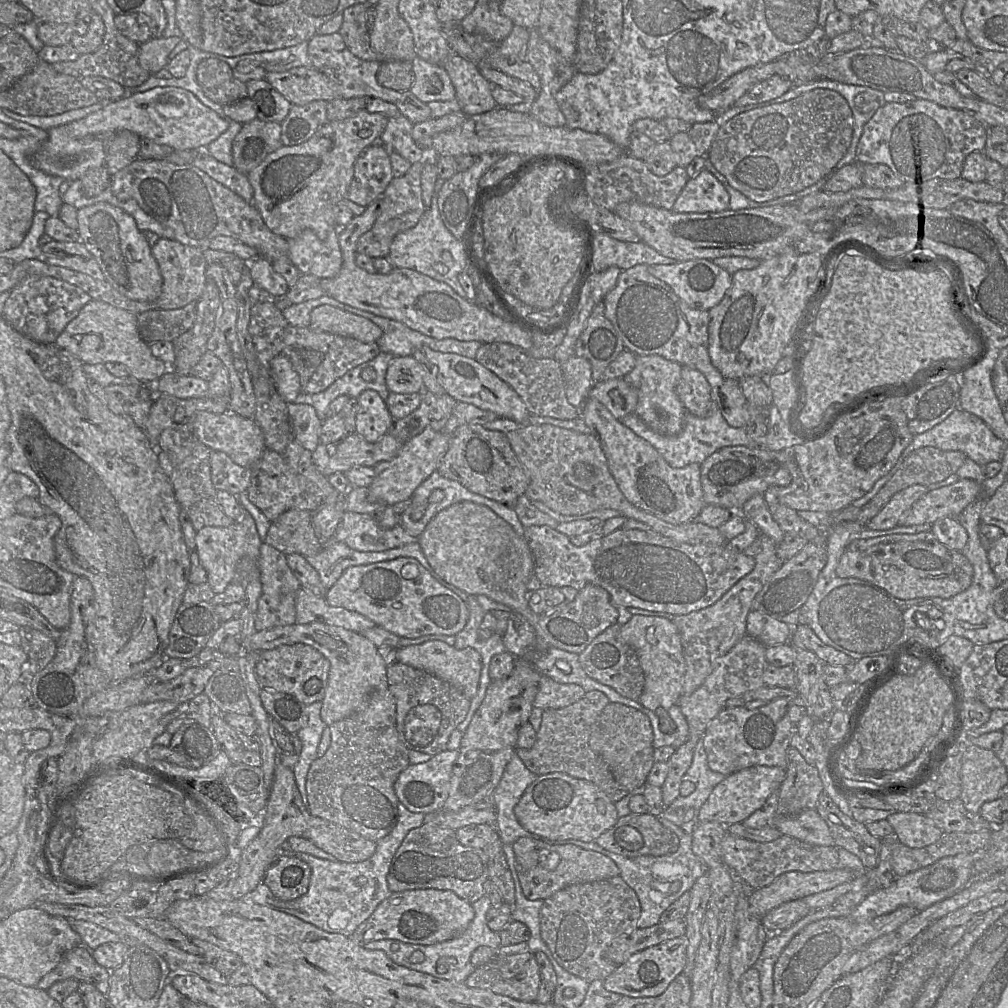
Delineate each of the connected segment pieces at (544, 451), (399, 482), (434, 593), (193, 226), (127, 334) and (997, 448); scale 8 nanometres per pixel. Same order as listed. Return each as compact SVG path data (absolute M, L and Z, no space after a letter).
M522 424L508 432L509 443L528 474L524 493L532 502L540 501L563 515L581 515L594 510L613 509L625 518L647 524L653 531L687 544L725 545L718 528L701 522L668 523L629 502L612 476L599 440L592 434L551 424Z
M426 427L420 434L405 442L392 459L376 464L375 479L368 487L368 501L384 506L409 501L416 488L437 470L440 459L448 449L450 436Z
M407 557L350 567L324 597L329 605L360 613L400 638L456 636L469 619L465 602L440 584L417 560Z
M137 158L110 176L109 188L119 200L135 200L148 216L165 229L172 231L173 240L182 244L206 249L214 237L228 236L255 248L259 256L265 257L271 262L288 260L289 240L273 233L253 204L247 203L243 198L192 164L177 165L167 159L144 160Z
M91 299L85 304L58 336L55 344L69 351L84 364L124 364L129 368L130 376L141 383L155 383L172 369L152 354L150 344L140 336L136 314L100 300Z
M956 409L943 422L934 426L930 430L915 435L909 446L903 451L894 467L883 477L881 477L863 497L853 501L854 507L861 508L870 502L879 490L891 479L891 477L900 469L904 460L911 452L922 447L934 447L942 451L960 451L976 464L985 467L992 461L1002 461L1006 443L997 438L991 429L976 415L962 409Z

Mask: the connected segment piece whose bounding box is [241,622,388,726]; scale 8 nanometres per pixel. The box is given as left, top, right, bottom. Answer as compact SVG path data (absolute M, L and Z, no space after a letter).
M311 622L275 626L255 631L247 638L241 638L242 650L244 651L263 651L295 643L312 646L330 662L328 682L320 711L321 719L327 726L364 708L368 704L371 693L378 687L388 687L388 665L378 653L378 647L361 633L322 622Z

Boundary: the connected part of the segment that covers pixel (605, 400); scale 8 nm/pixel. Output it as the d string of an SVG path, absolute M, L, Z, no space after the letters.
M624 378L602 380L593 385L589 398L602 403L617 418L632 414L638 402L638 392Z

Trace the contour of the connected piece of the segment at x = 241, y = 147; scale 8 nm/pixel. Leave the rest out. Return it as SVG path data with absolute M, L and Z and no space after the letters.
M258 118L242 125L232 143L233 166L243 174L257 167L270 153L283 146L281 125L278 122L262 121Z

